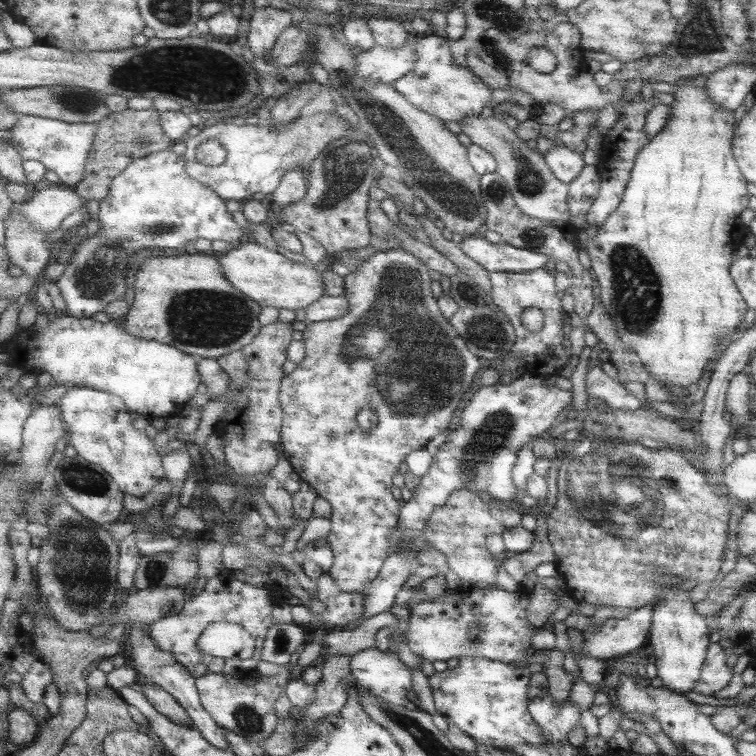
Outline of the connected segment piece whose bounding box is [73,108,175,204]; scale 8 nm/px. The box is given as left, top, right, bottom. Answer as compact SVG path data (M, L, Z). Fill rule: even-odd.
M129 108L123 112L113 112L109 118L99 122L95 146L93 146L91 158L87 162L87 178L73 192L87 202L99 202L101 204L105 198L109 198L113 180L121 172L129 170L129 166L135 160L145 158L149 154L169 150L173 144L175 144L173 138L169 138L163 130L161 112L157 112L155 108L149 108L149 110L131 110Z

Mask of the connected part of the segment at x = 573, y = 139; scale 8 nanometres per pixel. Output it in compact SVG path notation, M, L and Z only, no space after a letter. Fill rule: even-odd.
M581 110L573 118L573 128L569 132L559 132L553 140L555 146L565 146L571 148L579 154L587 150L587 140L591 136L591 130L597 128L599 122L599 110ZM561 142L561 144L559 144Z

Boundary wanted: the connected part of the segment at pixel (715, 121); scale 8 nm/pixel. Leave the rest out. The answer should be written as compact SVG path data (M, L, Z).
M697 74L697 76L685 76L685 78L679 78L675 82L671 82L675 86L673 90L673 102L669 104L669 120L665 122L665 126L655 134L651 136L649 140L649 146L645 146L641 150L641 154L637 156L637 164L633 168L633 174L631 174L631 180L629 180L629 186L625 190L625 198L621 202L621 206L617 208L617 214L613 214L611 218L607 218L607 222L599 228L597 232L597 238L587 244L587 252L591 256L591 270L595 272L595 282L601 290L601 302L605 304L605 310L607 314L615 320L615 328L617 328L617 334L619 338L631 348L635 350L643 364L647 366L647 370L651 372L651 376L659 382L665 382L667 386L691 386L695 384L703 372L705 372L705 366L709 364L709 358L715 356L715 344L717 344L717 338L719 336L725 336L725 334L733 334L733 330L741 328L743 326L743 318L745 318L745 300L739 296L737 292L737 286L733 284L731 276L729 276L729 266L731 266L731 254L743 244L743 238L749 236L749 228L741 226L739 222L739 214L749 208L749 192L747 192L747 182L743 180L741 172L737 170L737 162L733 158L733 122L735 122L735 116L733 116L733 110L727 110L723 106L717 106L717 102L713 102L713 98L709 96L709 90L707 90L707 82L699 82L697 78L703 76L703 74Z

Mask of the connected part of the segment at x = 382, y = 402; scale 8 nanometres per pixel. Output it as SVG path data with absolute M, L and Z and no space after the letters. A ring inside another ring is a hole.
M389 250L389 252L379 252L375 254L373 258L369 258L365 262L365 266L357 272L357 274L351 274L345 276L345 294L349 298L349 312L337 320L331 320L331 322L317 322L317 324L309 324L305 334L303 334L303 342L307 346L307 356L303 362L297 364L297 368L287 374L281 382L281 406L285 408L285 422L283 422L283 450L279 450L293 466L295 474L309 482L317 492L319 492L319 498L327 500L331 506L333 506L333 516L331 516L331 532L329 532L329 542L335 550L335 566L331 568L331 576L339 582L339 586L343 590L349 590L349 592L359 592L359 590L365 590L367 584L371 584L383 570L387 558L391 556L391 546L393 546L393 534L395 534L395 528L399 526L399 516L401 516L401 510L403 506L399 504L399 500L393 498L393 476L395 474L401 474L401 466L407 464L407 456L411 452L417 452L417 450L423 450L435 436L439 436L441 432L451 432L453 426L457 424L455 418L459 418L459 408L461 408L461 402L465 398L467 392L473 390L475 382L477 382L477 374L481 370L481 362L483 358L477 356L469 344L465 342L463 336L459 336L451 324L451 320L447 320L443 314L441 314L441 306L439 306L439 298L433 296L433 290L431 290L431 274L429 274L429 264L425 264L425 260L421 260L421 256L413 256L411 252L405 252L405 250ZM363 408L369 408L369 410L375 410L377 416L379 416L379 422L373 430L361 430L355 422L355 418L359 416L359 412Z

